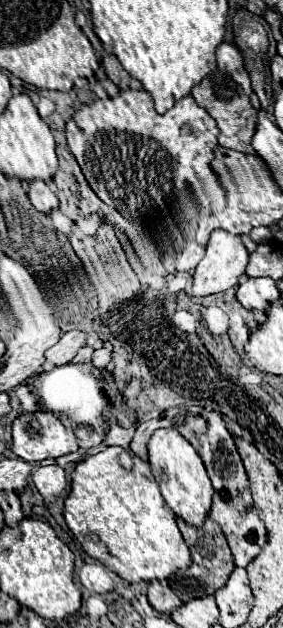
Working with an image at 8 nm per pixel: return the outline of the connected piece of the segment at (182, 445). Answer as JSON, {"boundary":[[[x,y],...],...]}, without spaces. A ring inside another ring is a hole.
{"boundary":[[[156,429],[148,443],[148,463],[152,467],[154,479],[158,481],[166,505],[182,517],[192,527],[202,527],[204,519],[210,513],[212,503],[212,483],[208,479],[208,473],[204,469],[204,463],[196,449],[176,431],[176,429]]]}

